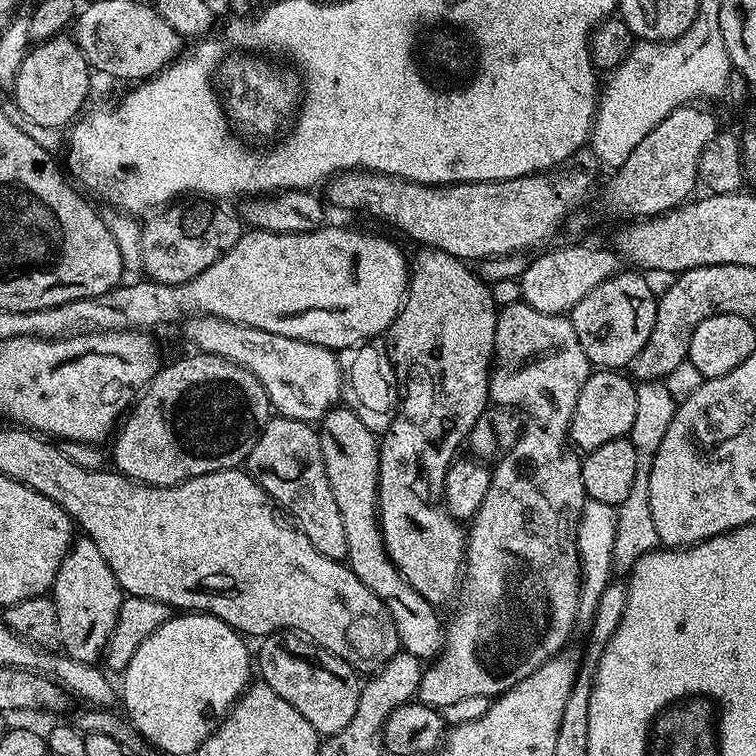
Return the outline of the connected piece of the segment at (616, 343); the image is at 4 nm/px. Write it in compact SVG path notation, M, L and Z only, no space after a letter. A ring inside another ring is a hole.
M636 270L619 271L602 286L596 286L574 306L570 319L582 350L586 350L589 365L600 370L624 370L632 359L646 346L650 330L654 330L657 293L648 285L649 277ZM640 275L640 276L639 276ZM645 276L645 277L644 277Z

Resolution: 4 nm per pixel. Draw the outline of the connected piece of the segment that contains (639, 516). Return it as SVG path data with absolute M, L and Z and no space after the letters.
M643 381L637 385L636 397L638 398L637 413L634 416L634 425L628 435L637 455L637 469L634 474L634 483L626 501L617 507L616 532L614 554L612 555L613 567L627 571L636 564L636 560L646 553L655 551L659 547L659 538L654 527L654 518L650 514L649 502L649 476L652 469L653 456L665 437L666 430L673 420L673 415L678 407L676 398L661 381Z

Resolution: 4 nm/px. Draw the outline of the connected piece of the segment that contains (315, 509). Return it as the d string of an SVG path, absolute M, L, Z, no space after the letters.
M279 414L273 415L260 431L254 450L250 450L246 468L266 490L266 494L291 517L296 527L304 531L306 538L314 542L314 550L326 554L326 558L331 560L343 561L347 557L346 529L342 526L342 513L338 510L338 501L334 499L334 490L330 490L330 482L326 478L320 434L309 421L295 420Z

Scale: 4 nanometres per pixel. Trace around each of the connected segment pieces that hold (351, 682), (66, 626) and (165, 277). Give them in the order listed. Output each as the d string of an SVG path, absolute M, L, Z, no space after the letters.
M291 631L273 632L259 641L258 676L263 683L286 698L321 737L338 734L348 725L358 709L362 680L356 677L357 669L332 652L309 642Z
M87 538L73 539L50 589L50 599L58 610L58 630L63 651L86 664L99 661L116 625L124 598L125 593L110 566L106 566L106 558L102 558L98 546Z
M192 208L185 216L160 216L143 225L139 263L144 263L145 273L159 283L186 282L214 266L238 242L242 227L237 220L220 208Z

